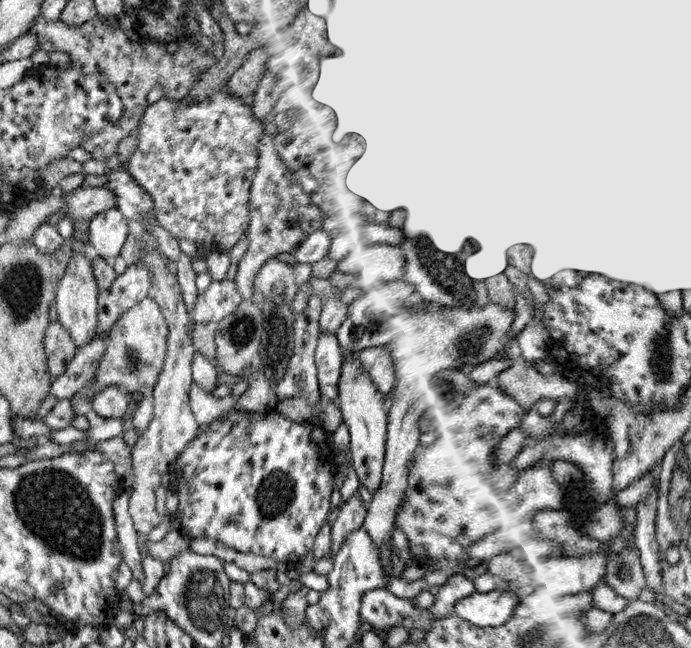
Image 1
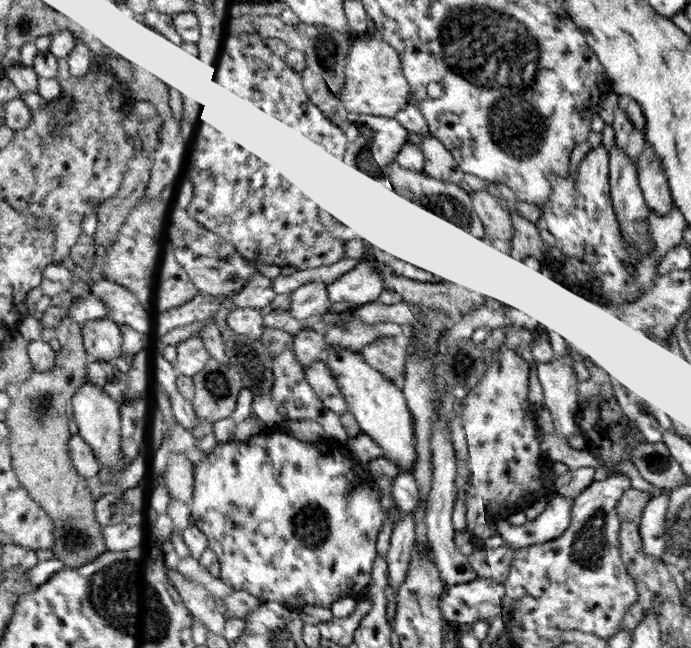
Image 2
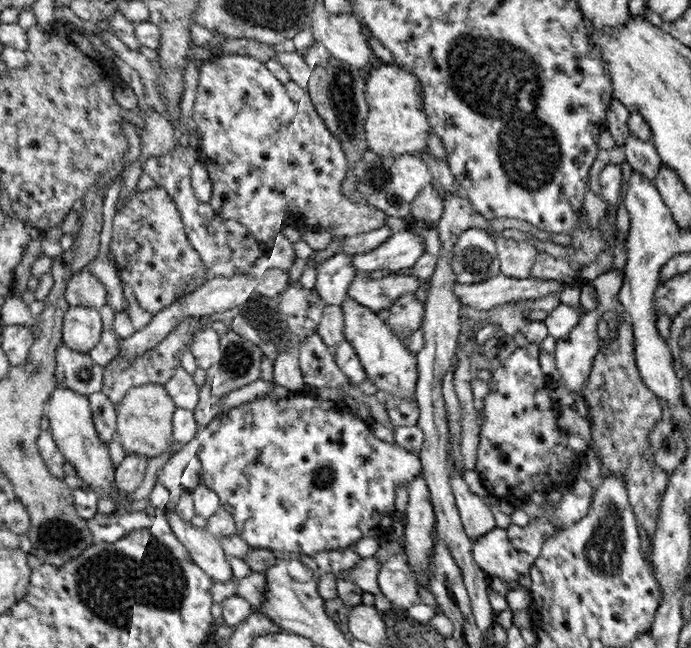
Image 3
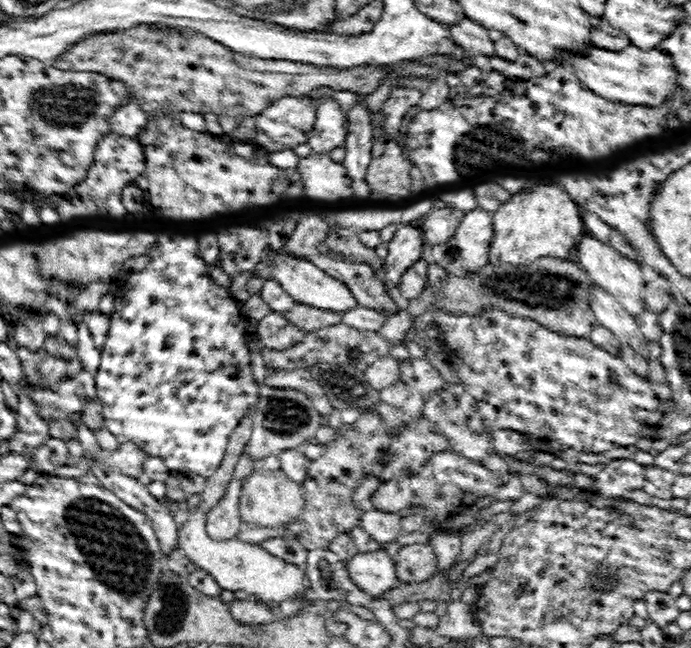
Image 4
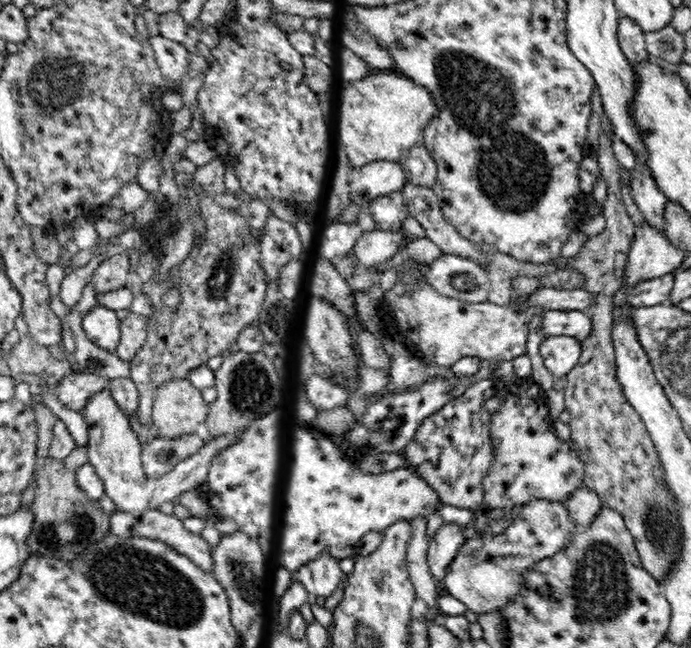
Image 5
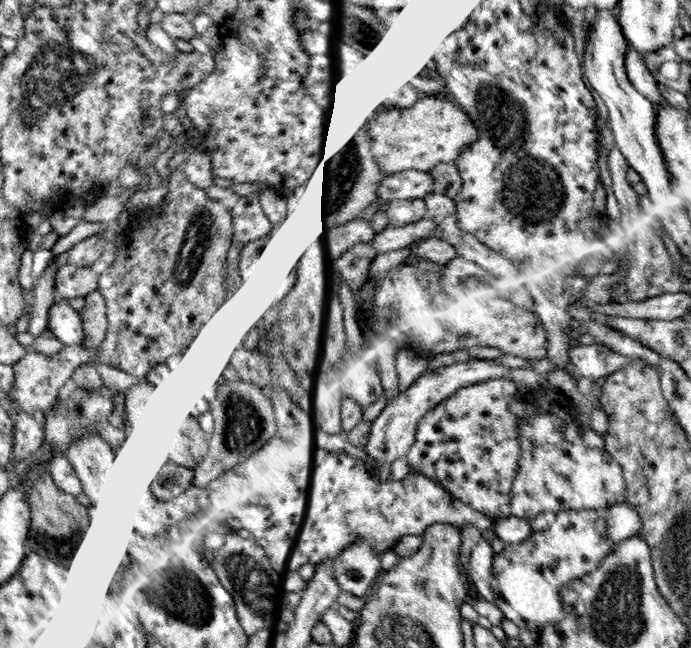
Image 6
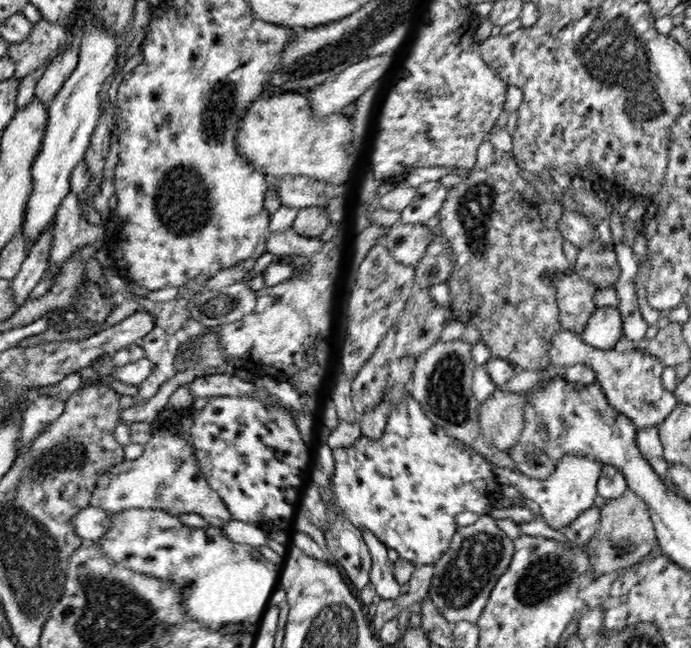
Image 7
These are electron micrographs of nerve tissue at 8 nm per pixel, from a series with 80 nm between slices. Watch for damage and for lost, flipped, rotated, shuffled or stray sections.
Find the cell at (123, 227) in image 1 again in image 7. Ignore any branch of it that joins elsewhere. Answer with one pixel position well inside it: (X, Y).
(602, 329)

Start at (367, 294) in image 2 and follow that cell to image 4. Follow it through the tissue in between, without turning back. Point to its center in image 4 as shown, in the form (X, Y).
(405, 247)

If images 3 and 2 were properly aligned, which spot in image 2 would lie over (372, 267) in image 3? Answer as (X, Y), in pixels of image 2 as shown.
(340, 294)

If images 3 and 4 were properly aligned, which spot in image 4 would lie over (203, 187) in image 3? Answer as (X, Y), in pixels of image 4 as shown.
(515, 438)

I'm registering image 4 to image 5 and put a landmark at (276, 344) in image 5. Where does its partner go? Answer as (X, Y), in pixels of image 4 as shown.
(324, 395)

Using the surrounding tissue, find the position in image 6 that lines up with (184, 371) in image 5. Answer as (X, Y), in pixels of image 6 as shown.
(149, 370)

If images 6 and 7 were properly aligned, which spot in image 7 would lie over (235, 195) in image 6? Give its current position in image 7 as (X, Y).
(441, 183)

